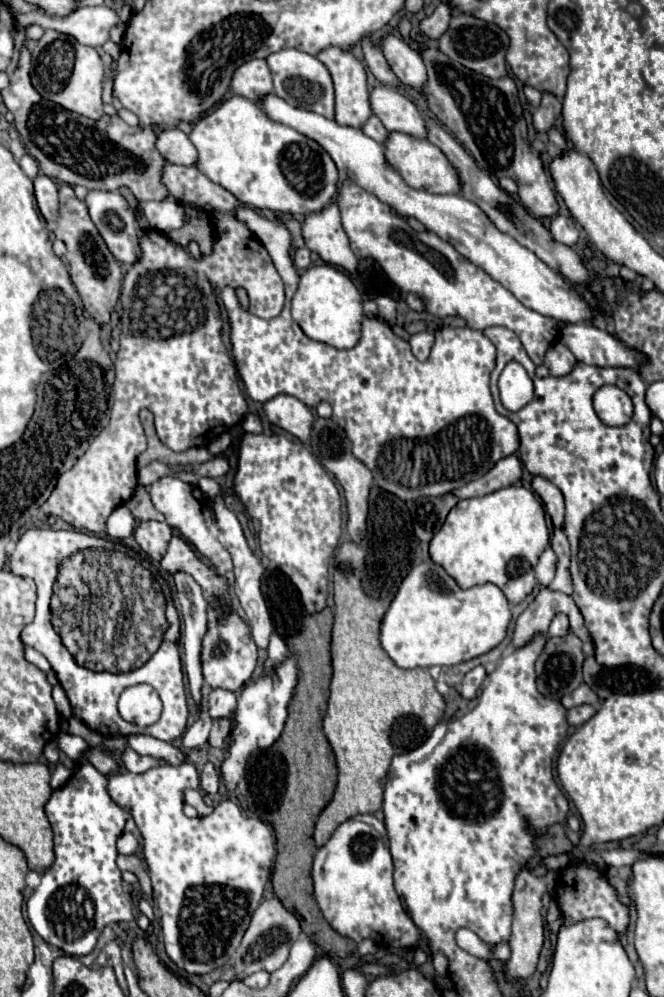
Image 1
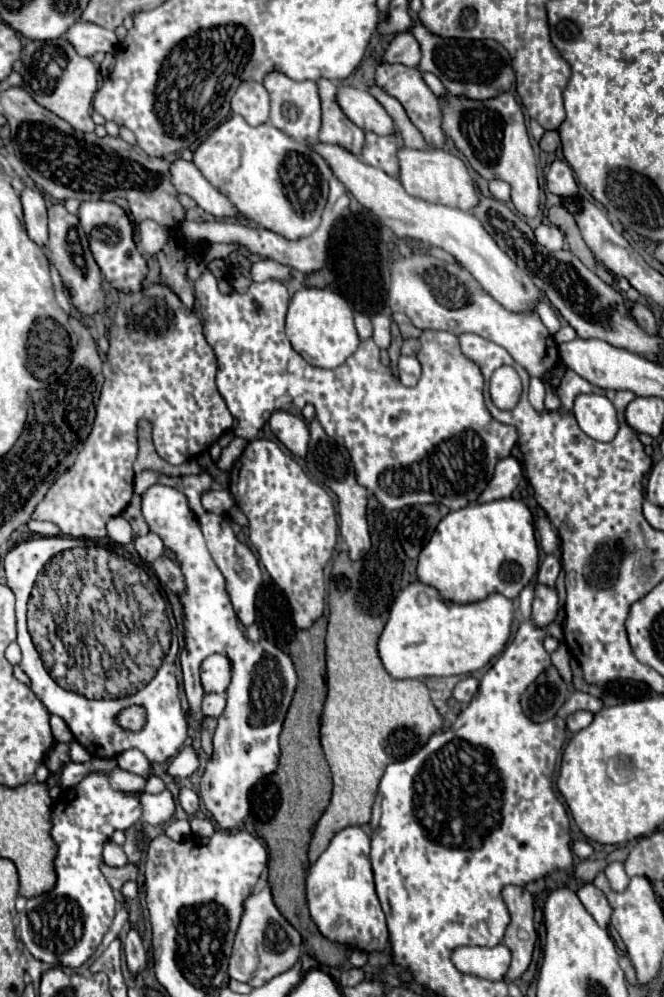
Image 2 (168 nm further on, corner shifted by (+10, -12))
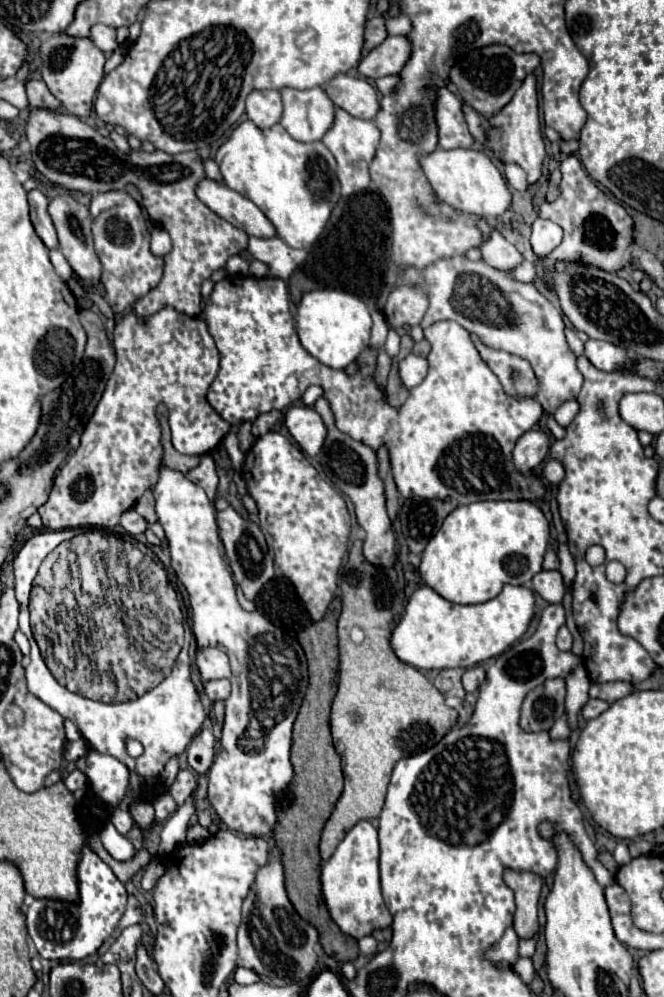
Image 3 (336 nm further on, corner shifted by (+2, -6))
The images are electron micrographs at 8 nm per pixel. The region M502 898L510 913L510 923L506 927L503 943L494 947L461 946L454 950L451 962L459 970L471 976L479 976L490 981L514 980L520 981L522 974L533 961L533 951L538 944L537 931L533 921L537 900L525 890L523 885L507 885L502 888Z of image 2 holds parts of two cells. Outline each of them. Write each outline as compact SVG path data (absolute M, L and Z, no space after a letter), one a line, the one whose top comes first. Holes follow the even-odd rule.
M523 885L504 886L501 893L511 918L503 939L511 952L506 980L520 981L522 974L531 966L533 951L538 944L533 921L537 900Z
M504 943L494 947L461 946L452 953L451 962L459 972L485 980L501 981L506 979L511 952Z

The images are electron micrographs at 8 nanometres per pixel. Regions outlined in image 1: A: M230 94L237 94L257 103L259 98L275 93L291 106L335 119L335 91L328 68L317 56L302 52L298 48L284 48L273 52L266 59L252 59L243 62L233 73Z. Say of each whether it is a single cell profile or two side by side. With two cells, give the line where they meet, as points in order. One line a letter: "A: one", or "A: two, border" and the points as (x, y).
A: two, border (265, 59), (272, 79), (273, 92)

